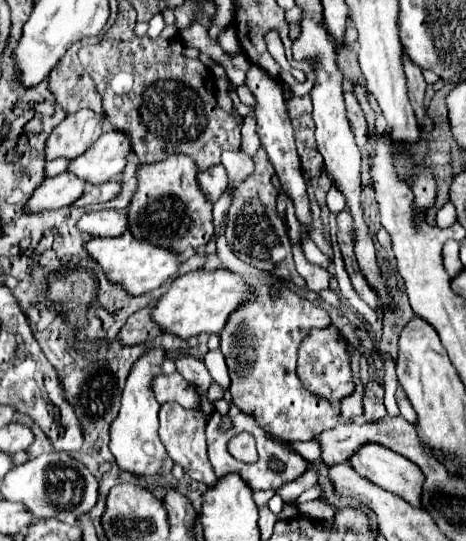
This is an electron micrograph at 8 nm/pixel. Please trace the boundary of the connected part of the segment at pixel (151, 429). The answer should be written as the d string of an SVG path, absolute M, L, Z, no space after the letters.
M152 349L146 355L142 355L142 359L132 367L132 373L126 381L124 393L122 393L122 407L118 417L112 421L110 427L110 451L116 459L116 465L124 471L130 471L134 475L140 475L148 481L150 489L172 489L176 487L176 479L172 475L172 467L174 461L168 457L164 451L164 445L160 443L158 437L158 411L160 405L156 403L156 397L150 391L150 383L156 375L171 374L176 371L176 365L170 357L166 357L166 353L162 349Z

